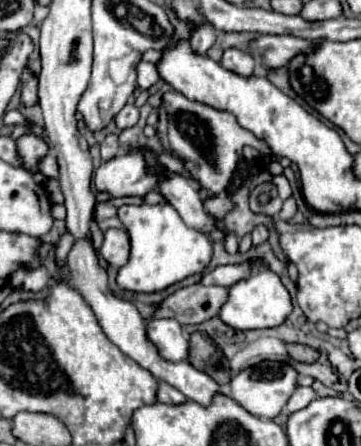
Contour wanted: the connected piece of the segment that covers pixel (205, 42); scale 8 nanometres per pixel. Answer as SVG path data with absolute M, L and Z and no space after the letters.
M202 24L200 28L196 28L194 32L192 32L192 40L190 40L190 44L192 44L192 50L196 52L196 54L206 54L206 50L214 44L214 40L216 40L216 30L214 30L214 26L212 24Z

